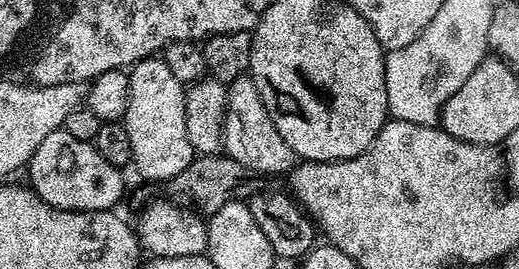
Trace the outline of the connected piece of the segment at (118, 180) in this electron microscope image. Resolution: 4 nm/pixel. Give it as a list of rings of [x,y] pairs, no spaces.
[[[65,129],[49,132],[49,136],[41,140],[41,148],[37,148],[31,157],[30,170],[30,189],[38,198],[59,210],[111,210],[123,194],[124,171],[109,164],[95,145],[76,140]]]

